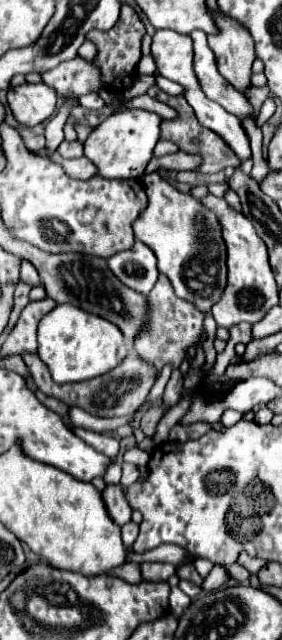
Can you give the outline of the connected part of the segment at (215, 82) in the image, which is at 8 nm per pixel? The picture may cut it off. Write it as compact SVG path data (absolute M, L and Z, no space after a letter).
M194 31L190 33L194 41L194 73L198 77L198 83L206 97L212 101L220 103L228 113L236 115L238 119L244 119L252 113L252 105L246 99L244 93L234 89L216 69L214 53L206 43L206 33L204 31Z

